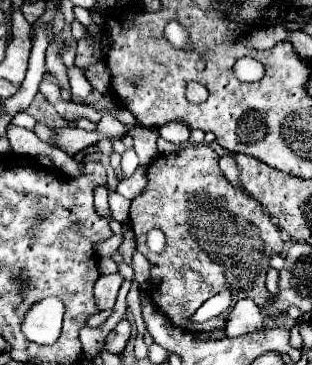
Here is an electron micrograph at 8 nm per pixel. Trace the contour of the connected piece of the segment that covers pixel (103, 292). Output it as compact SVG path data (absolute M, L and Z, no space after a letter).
M118 272L110 274L110 276L100 276L96 280L94 298L96 298L96 306L100 310L112 310L114 308L114 302L116 302L116 296L118 296L122 280L124 278Z

